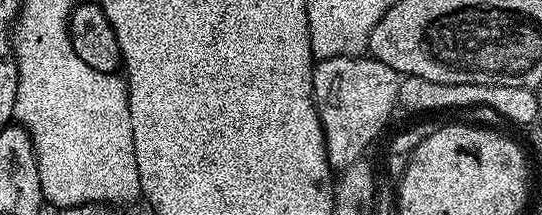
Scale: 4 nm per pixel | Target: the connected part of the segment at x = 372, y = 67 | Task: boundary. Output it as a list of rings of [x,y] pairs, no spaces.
[[[342,55],[316,62],[315,107],[319,111],[327,159],[332,168],[344,169],[364,158],[363,150],[382,133],[383,126],[399,107],[400,78],[389,65],[370,57]]]

